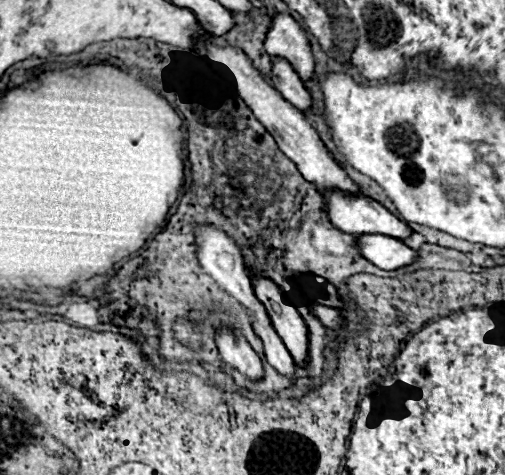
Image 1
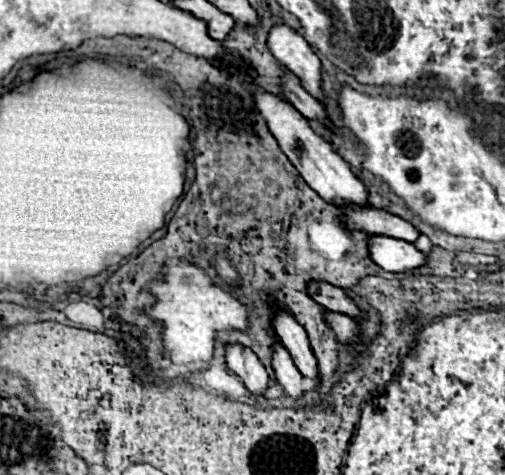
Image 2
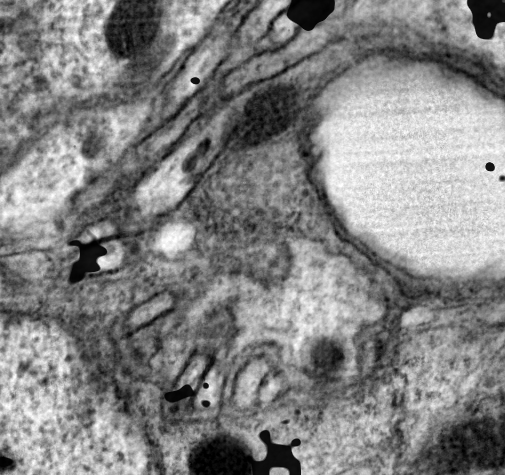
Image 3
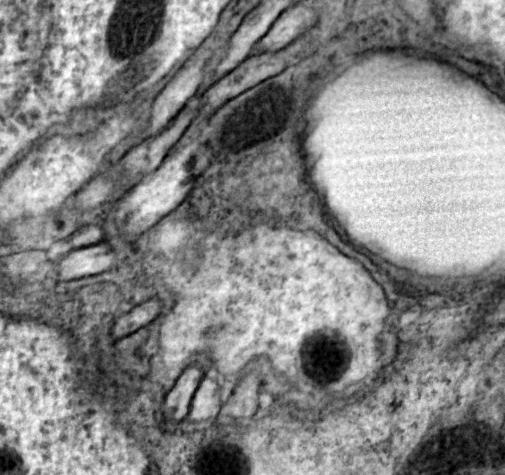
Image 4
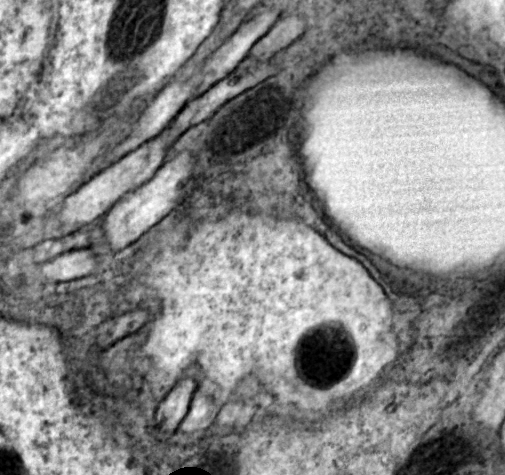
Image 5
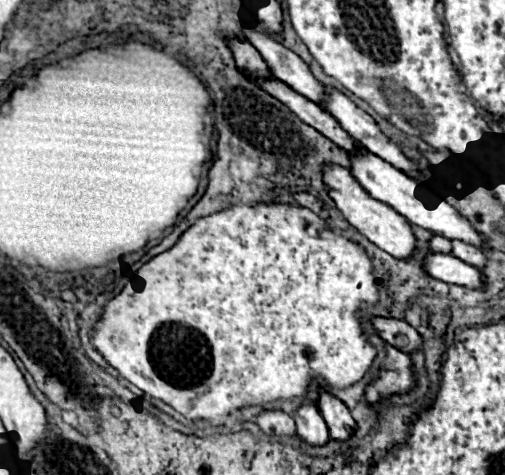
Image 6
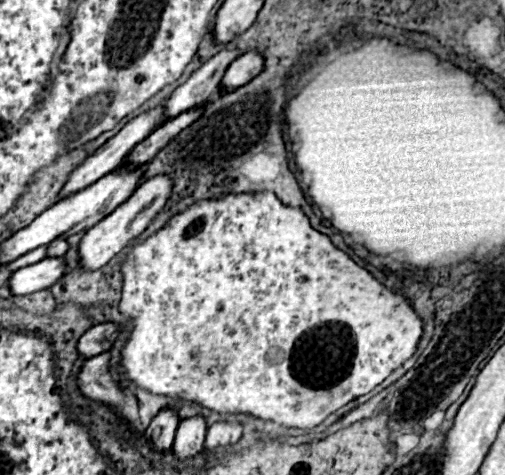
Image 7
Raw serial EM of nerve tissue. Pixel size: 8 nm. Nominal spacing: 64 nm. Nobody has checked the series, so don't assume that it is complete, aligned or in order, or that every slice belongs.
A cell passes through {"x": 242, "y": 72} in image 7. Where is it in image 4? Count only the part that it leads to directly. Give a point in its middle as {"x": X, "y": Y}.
{"x": 297, "y": 20}

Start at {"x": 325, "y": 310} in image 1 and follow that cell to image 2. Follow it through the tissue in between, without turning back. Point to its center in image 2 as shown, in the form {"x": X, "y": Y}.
{"x": 345, "y": 329}

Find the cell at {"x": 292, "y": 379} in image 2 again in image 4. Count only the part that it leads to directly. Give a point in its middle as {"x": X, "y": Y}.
{"x": 206, "y": 404}

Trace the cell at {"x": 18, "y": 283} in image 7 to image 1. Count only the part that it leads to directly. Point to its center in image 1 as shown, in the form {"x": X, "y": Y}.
{"x": 387, "y": 253}

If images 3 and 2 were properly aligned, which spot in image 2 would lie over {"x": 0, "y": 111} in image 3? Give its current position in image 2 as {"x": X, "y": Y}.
{"x": 504, "y": 111}

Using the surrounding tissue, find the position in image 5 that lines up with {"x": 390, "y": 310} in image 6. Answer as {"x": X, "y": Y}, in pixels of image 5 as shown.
{"x": 114, "y": 310}

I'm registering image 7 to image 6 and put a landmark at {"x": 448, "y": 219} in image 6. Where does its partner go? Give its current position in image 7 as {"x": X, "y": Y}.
{"x": 56, "y": 219}

